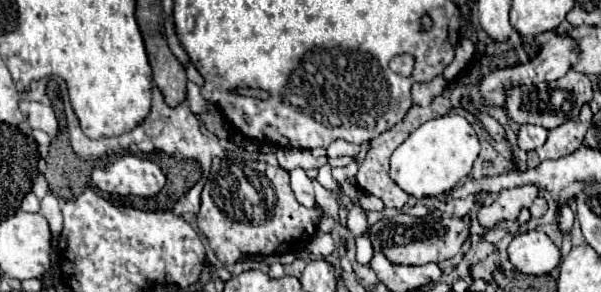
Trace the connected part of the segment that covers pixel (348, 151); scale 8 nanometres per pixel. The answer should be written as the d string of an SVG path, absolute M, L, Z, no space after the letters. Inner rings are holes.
M335 140L327 148L327 156L357 156L359 144L349 144L345 140Z

